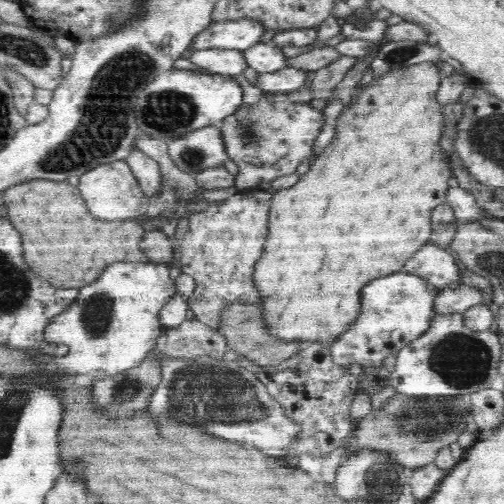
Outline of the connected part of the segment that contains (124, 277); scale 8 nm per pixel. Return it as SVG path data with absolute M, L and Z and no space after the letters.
M114 262L102 272L102 276L96 282L84 286L78 298L62 314L48 322L48 328L44 330L44 340L48 344L66 344L68 354L62 357L39 355L36 360L56 364L76 374L88 374L94 380L104 380L124 370L136 369L157 348L157 341L163 332L158 314L164 308L164 304L174 296L175 291L176 287L170 279L167 263Z

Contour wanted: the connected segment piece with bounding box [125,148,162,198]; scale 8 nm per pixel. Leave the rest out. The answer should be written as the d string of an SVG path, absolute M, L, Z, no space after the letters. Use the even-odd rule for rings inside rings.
M140 148L134 149L126 158L131 171L139 182L144 195L150 198L161 192L161 172L159 164Z

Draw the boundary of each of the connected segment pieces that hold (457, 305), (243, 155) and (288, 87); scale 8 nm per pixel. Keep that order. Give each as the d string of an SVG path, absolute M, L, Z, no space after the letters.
M459 283L440 290L434 299L433 311L435 316L454 314L454 312L463 314L468 308L478 304L484 304L480 290Z
M264 95L253 105L240 106L232 116L218 124L226 153L239 168L234 186L239 190L257 188L261 182L273 181L279 176L294 174L299 164L310 157L314 140L325 124L322 110L307 103L285 101L269 103Z
M288 66L276 72L258 73L257 80L256 86L264 92L292 94L308 82L308 71Z

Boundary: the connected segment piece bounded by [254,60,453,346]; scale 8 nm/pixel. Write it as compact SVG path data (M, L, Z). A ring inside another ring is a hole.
M436 61L422 62L414 66L407 66L396 70L390 70L364 86L364 90L356 95L347 107L344 107L336 122L336 136L330 144L317 155L316 160L310 165L310 172L300 176L298 182L292 188L278 190L278 194L272 195L272 210L270 210L270 232L264 246L264 254L254 270L254 282L264 294L262 300L262 314L268 322L271 336L276 336L285 342L299 342L302 344L327 344L332 346L340 334L344 334L348 327L352 326L360 312L360 290L374 278L380 278L401 270L407 260L412 258L417 250L420 250L426 242L430 241L433 231L431 220L432 210L436 206L446 202L448 180L453 176L451 165L447 156L440 147L440 138L445 130L442 107L436 101L441 76L438 72Z

